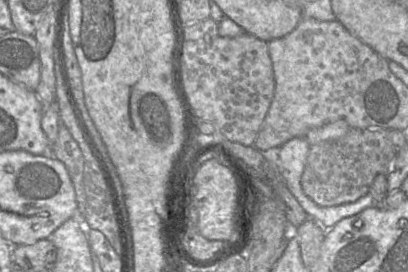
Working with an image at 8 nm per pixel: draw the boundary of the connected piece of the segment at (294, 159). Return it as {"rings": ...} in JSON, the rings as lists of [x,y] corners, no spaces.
{"rings":[[[295,137],[284,143],[273,153],[265,154],[268,155],[268,162],[271,163],[284,180],[298,202],[302,204],[305,204],[304,202],[311,202],[316,207],[323,207],[309,198],[301,185],[301,178],[309,150],[310,144],[304,137]]]}

